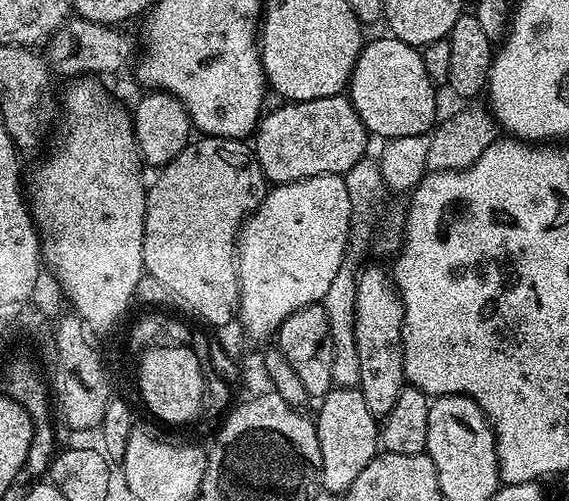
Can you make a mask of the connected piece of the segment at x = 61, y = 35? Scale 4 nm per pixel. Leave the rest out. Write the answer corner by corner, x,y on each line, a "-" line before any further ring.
70,17
51,35
42,54
49,67
67,77
105,77
122,70
128,62
131,64
137,51
137,40
135,43
119,26

